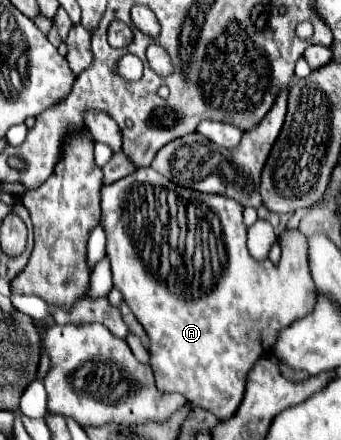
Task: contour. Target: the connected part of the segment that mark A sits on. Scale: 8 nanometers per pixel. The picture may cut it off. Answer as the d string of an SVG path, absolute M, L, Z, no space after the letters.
M139 167L131 175L101 187L101 225L107 233L107 257L111 261L111 271L113 271L113 281L115 287L123 293L125 303L131 307L139 323L145 327L151 339L151 367L155 373L155 381L159 391L163 393L181 393L187 401L201 405L203 409L211 411L217 419L229 419L245 391L245 379L253 363L265 355L279 333L279 329L291 325L295 319L301 319L313 311L313 305L317 303L317 287L311 277L309 269L309 245L307 237L299 233L299 229L283 230L279 236L281 247L281 258L279 265L273 265L271 261L255 261L249 251L247 251L247 229L243 229L243 207L223 195L199 195L199 201L191 201L195 209L195 223L201 229L201 239L203 239L203 255L205 255L205 265L201 273L201 281L209 281L205 291L199 297L185 297L185 295L173 295L159 279L145 267L143 263L143 249L147 241L153 241L153 225L155 219L159 217L159 199L161 199L161 189L177 189L183 193L181 187L175 187L171 181L155 173L151 167Z

